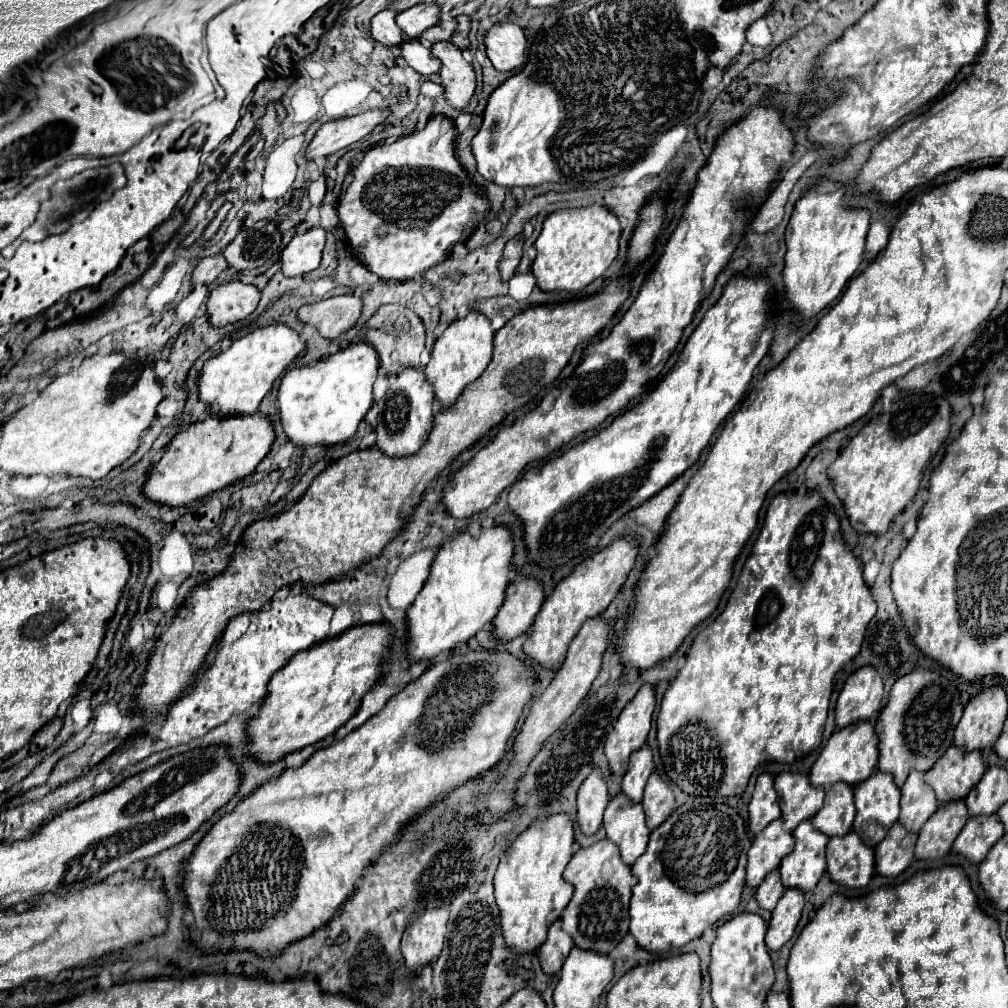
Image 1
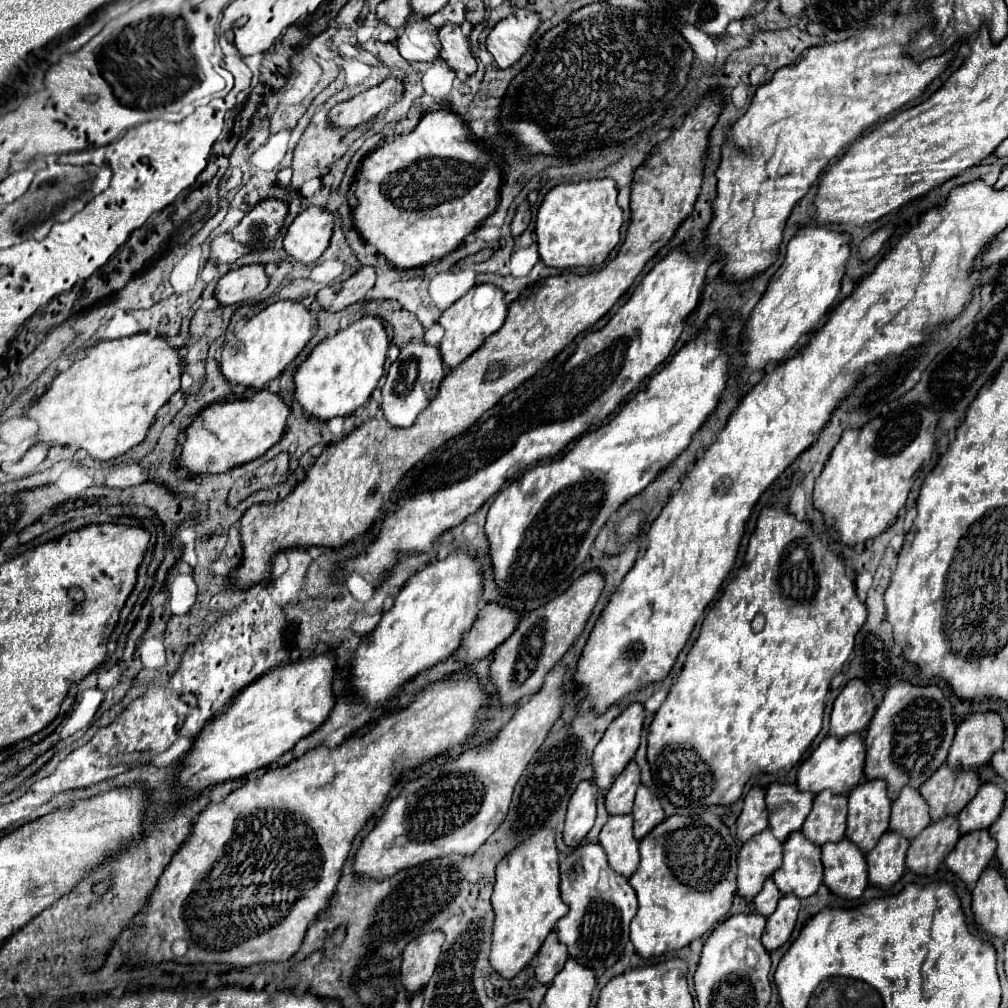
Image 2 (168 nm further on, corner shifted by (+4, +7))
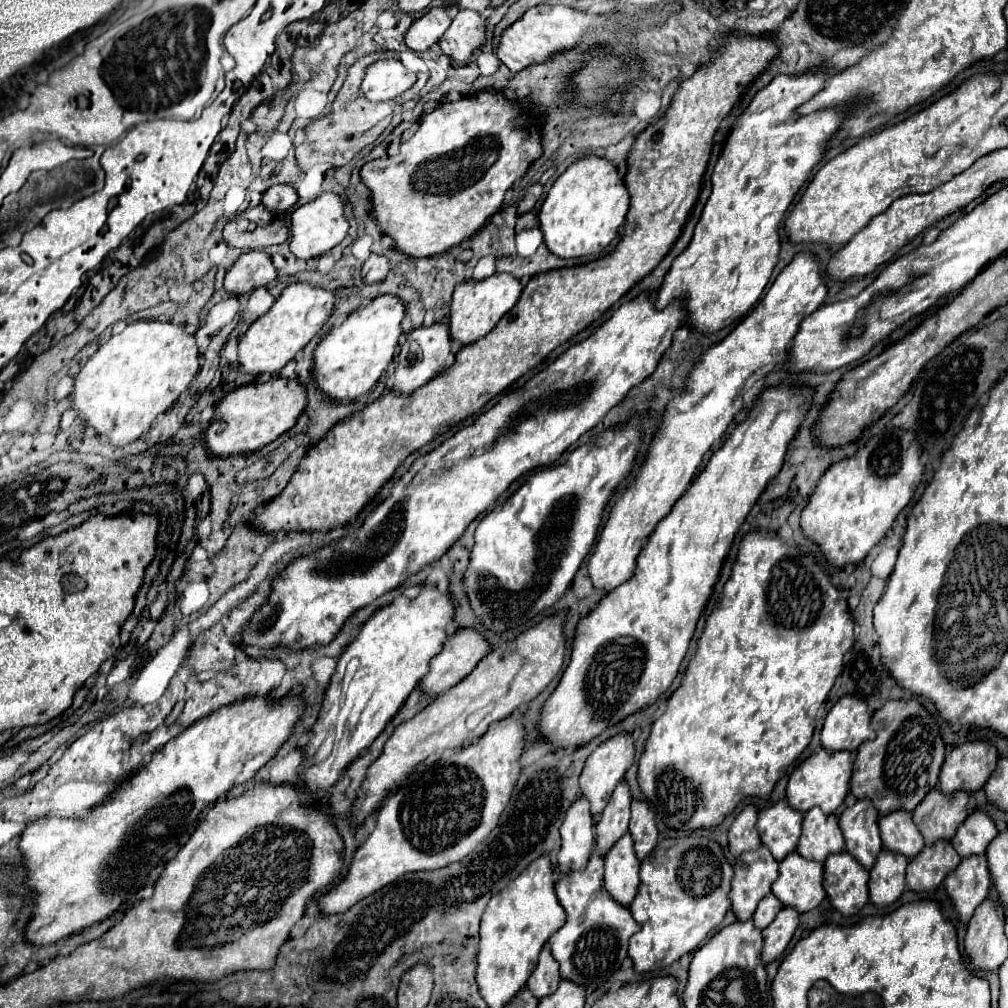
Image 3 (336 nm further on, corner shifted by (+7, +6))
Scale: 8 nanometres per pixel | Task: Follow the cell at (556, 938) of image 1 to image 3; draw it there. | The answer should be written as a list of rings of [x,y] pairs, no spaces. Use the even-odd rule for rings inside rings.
[[[545,945],[541,955],[539,955],[537,967],[535,967],[535,971],[531,973],[531,977],[527,981],[527,987],[531,989],[531,993],[537,999],[541,999],[545,995],[551,995],[557,989],[559,981],[561,981],[559,963],[553,959],[553,955],[549,951],[549,945]]]

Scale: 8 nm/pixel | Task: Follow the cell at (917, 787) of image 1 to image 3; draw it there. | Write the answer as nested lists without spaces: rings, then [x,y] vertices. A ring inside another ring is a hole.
[[[897,809],[897,811],[881,817],[879,827],[881,827],[883,847],[891,849],[895,853],[901,853],[909,859],[913,855],[917,855],[917,851],[921,851],[921,847],[925,845],[923,835],[913,821],[911,811]]]

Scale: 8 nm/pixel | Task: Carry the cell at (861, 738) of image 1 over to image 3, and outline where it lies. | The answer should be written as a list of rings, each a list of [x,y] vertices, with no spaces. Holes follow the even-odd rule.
[[[821,747],[817,753],[809,755],[791,773],[789,783],[787,783],[787,801],[793,803],[793,807],[801,809],[801,811],[809,811],[811,807],[819,805],[825,813],[835,813],[835,809],[843,803],[845,795],[849,793],[851,767],[853,767],[851,751],[829,751],[829,749]]]

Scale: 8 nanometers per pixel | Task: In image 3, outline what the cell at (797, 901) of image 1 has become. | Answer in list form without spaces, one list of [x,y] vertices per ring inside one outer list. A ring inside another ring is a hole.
[[[783,907],[777,917],[773,919],[773,923],[769,927],[763,929],[763,941],[765,941],[765,947],[761,951],[761,959],[763,963],[771,963],[773,959],[777,959],[787,943],[791,941],[795,929],[797,929],[797,923],[799,923],[799,913],[795,907]]]

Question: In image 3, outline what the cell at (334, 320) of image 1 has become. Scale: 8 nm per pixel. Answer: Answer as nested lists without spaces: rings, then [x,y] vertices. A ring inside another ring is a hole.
[[[371,253],[369,259],[363,263],[363,283],[373,285],[373,283],[383,281],[385,275],[389,273],[389,269],[391,269],[391,265],[389,265],[387,257]]]

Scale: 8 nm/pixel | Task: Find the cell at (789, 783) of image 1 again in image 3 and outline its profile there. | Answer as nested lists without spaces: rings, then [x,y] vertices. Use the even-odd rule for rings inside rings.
[[[787,799],[773,803],[759,811],[759,835],[761,843],[767,845],[777,861],[781,861],[787,853],[797,847],[801,835],[801,821],[803,813],[793,809]]]

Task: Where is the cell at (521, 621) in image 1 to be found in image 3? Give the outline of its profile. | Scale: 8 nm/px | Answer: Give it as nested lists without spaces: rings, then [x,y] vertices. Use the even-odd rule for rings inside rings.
[[[471,627],[457,629],[443,645],[441,653],[431,659],[429,673],[421,679],[425,693],[439,695],[467,677],[475,665],[489,653],[489,641]]]

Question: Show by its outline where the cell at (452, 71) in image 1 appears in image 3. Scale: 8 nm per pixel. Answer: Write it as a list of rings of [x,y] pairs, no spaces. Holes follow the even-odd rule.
[[[459,11],[453,23],[443,33],[439,47],[441,51],[459,63],[469,63],[471,55],[485,41],[485,19],[473,11]]]

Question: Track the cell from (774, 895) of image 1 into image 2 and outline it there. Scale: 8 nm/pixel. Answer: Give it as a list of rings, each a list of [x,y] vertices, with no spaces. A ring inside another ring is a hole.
[[[768,878],[764,882],[764,888],[760,890],[760,894],[754,898],[754,904],[756,904],[756,912],[762,914],[764,918],[768,918],[776,906],[778,906],[778,900],[782,898],[780,890],[776,890],[776,884],[772,882],[772,878]]]

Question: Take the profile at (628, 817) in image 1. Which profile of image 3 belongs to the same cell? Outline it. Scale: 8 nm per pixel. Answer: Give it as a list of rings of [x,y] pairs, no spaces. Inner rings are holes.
[[[625,833],[605,853],[605,889],[625,907],[633,901],[639,887],[639,859],[633,851],[631,835]]]

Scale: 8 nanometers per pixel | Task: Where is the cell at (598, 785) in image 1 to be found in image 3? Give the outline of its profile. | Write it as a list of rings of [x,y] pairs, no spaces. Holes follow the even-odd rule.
[[[579,797],[569,807],[561,825],[561,851],[557,855],[559,871],[569,873],[575,869],[583,869],[593,849],[593,841],[595,833],[593,817],[589,813],[589,801],[585,797]]]

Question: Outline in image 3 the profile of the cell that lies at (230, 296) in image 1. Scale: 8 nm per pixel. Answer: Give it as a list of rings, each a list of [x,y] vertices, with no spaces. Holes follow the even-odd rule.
[[[263,251],[243,253],[225,275],[225,291],[233,297],[255,291],[257,287],[267,287],[277,277],[271,257]]]

